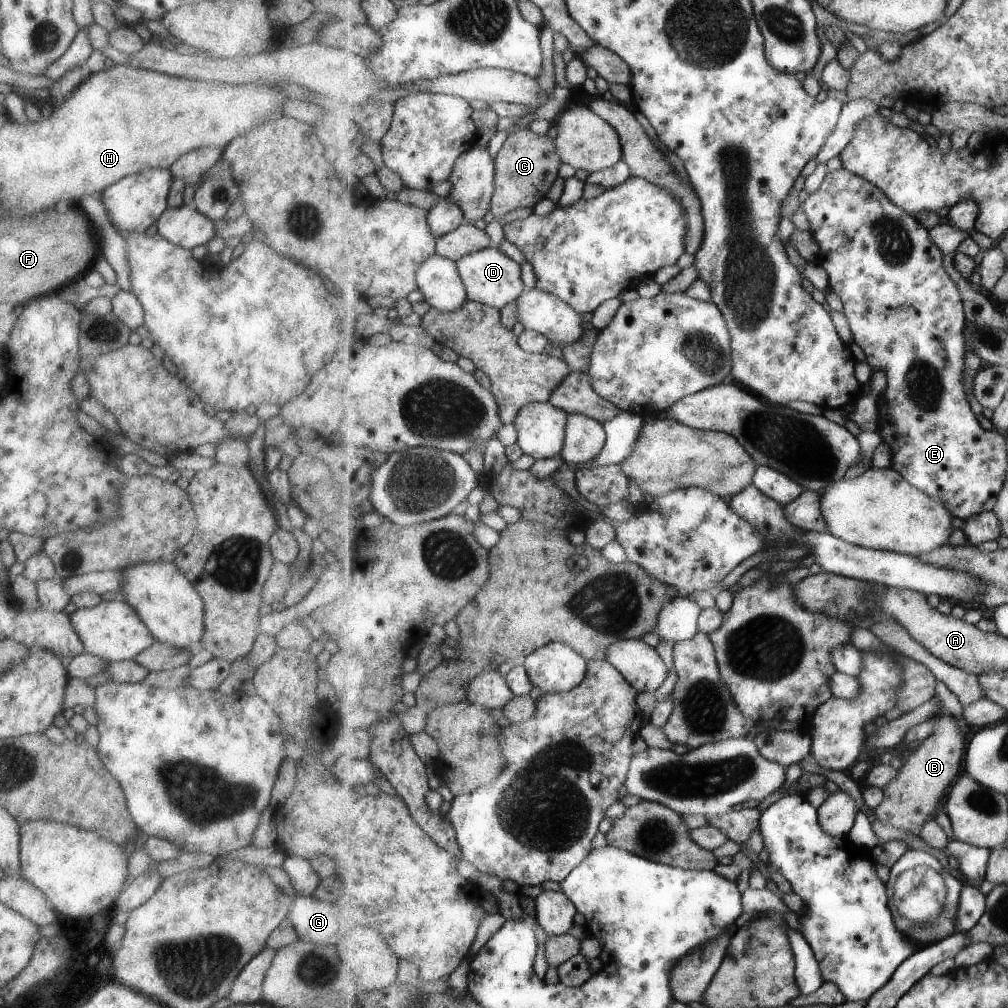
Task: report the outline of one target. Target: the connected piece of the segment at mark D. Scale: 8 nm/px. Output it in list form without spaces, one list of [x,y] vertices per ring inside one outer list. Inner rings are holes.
[[[499,246],[487,247],[464,256],[458,261],[458,269],[466,286],[469,301],[502,309],[525,292],[525,286],[521,280],[520,264],[503,252]]]

